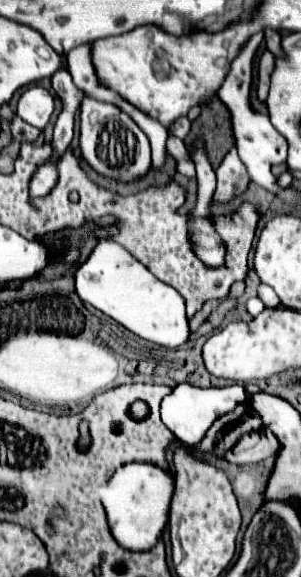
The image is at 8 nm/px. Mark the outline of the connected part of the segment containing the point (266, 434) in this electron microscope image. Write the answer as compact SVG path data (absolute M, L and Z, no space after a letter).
M261 427L255 433L247 433L243 435L225 455L229 463L235 465L249 465L249 463L259 463L267 457L275 457L279 449L279 441L277 437L267 429Z

